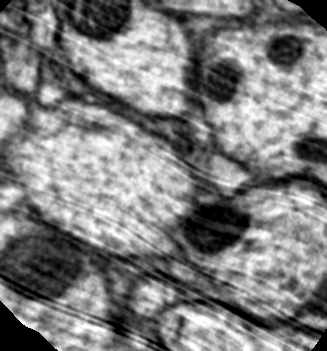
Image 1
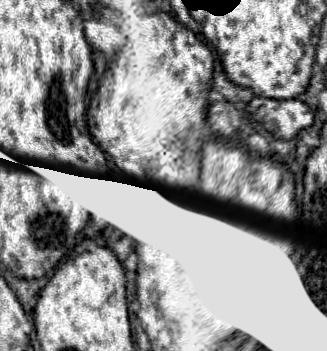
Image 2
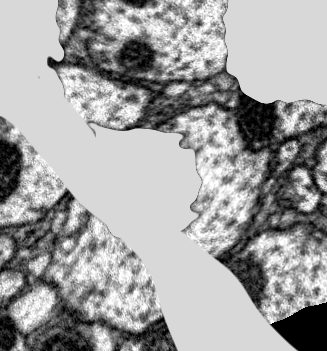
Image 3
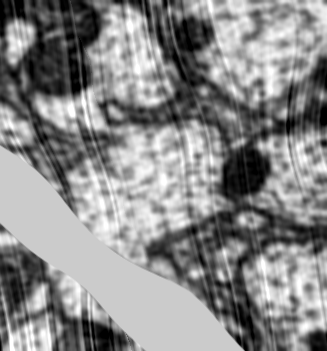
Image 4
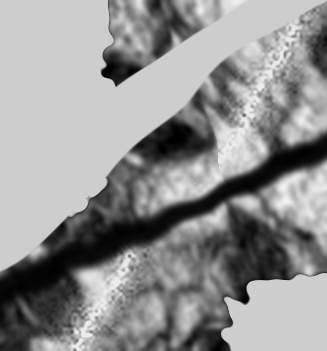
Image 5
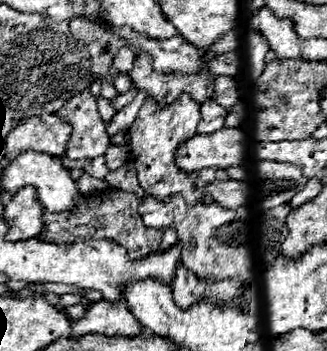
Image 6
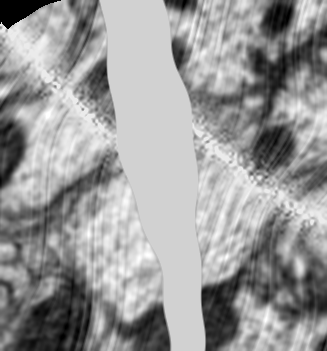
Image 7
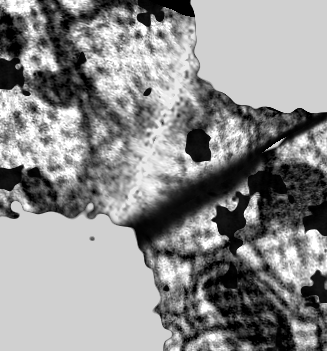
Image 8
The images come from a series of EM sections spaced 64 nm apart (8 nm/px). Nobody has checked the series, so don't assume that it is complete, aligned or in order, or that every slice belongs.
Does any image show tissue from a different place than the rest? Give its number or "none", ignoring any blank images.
6

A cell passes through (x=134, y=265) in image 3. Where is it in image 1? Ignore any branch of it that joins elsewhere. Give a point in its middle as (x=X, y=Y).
(x=86, y=169)

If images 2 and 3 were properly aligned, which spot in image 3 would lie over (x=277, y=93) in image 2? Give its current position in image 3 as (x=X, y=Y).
(x=319, y=184)

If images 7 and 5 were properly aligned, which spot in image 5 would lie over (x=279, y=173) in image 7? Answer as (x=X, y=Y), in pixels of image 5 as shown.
(x=188, y=118)

